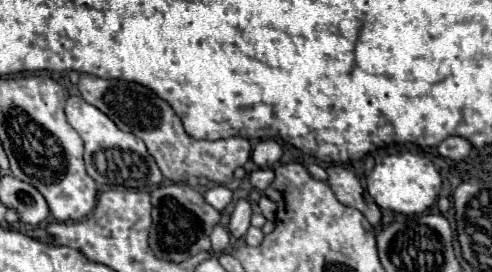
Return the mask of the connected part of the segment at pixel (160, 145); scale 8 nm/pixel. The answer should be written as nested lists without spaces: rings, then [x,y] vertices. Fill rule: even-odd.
[[[80,74],[78,90],[82,98],[88,100],[88,104],[102,110],[120,130],[142,138],[148,152],[154,156],[158,168],[162,170],[164,178],[172,182],[186,182],[190,176],[206,176],[216,184],[228,184],[234,178],[234,170],[244,166],[250,158],[250,142],[246,138],[234,136],[210,142],[188,136],[172,106],[142,84],[126,80],[104,80],[92,74]]]

